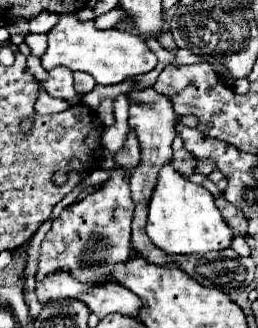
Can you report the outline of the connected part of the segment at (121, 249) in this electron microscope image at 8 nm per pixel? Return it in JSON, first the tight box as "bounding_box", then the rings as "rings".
{"bounding_box":[36,147,134,283],"rings":[[[102,147],[100,153],[100,169],[108,173],[108,179],[78,203],[68,205],[60,213],[60,217],[52,221],[52,227],[40,247],[36,277],[44,277],[46,273],[52,273],[56,269],[68,269],[74,273],[74,277],[78,277],[78,281],[98,283],[108,279],[108,275],[104,273],[106,265],[120,263],[130,257],[130,223],[134,205],[126,181],[128,175],[122,167],[116,165],[116,159],[108,153],[108,149]]]}

